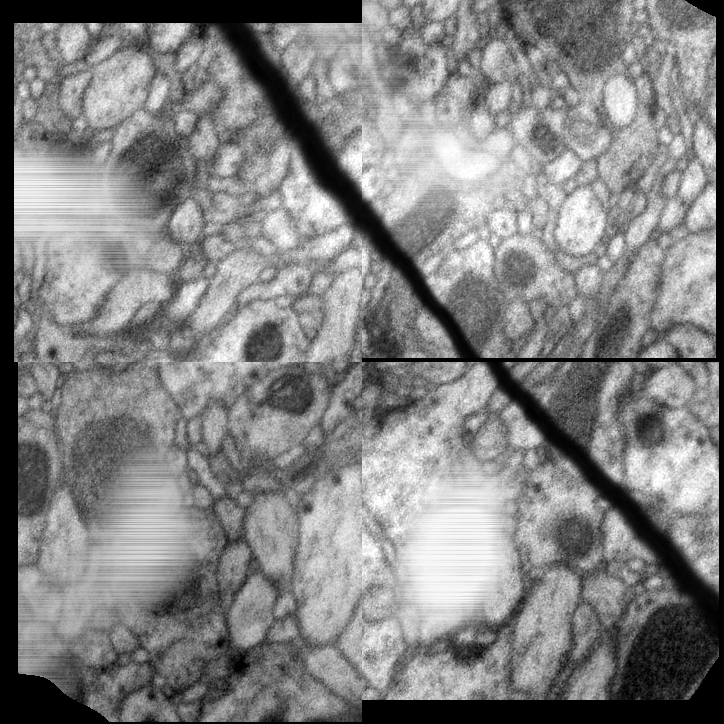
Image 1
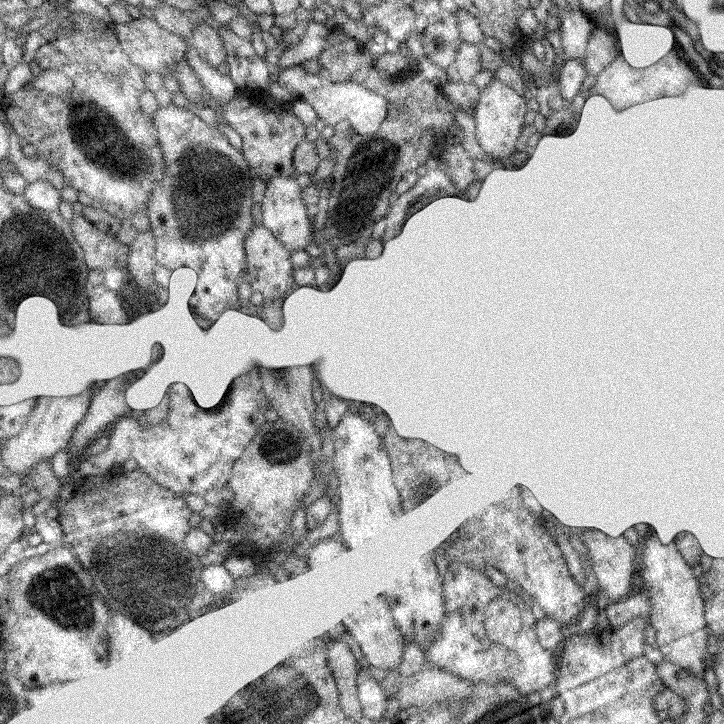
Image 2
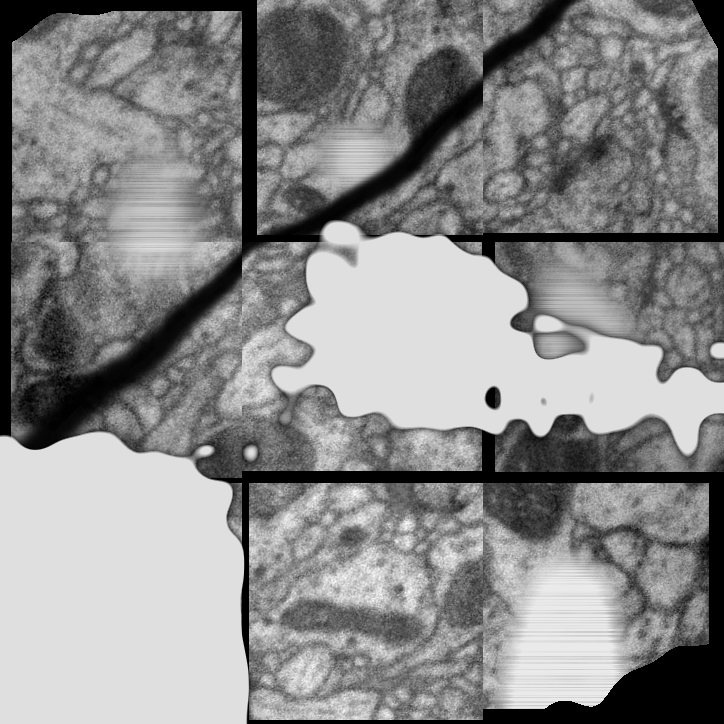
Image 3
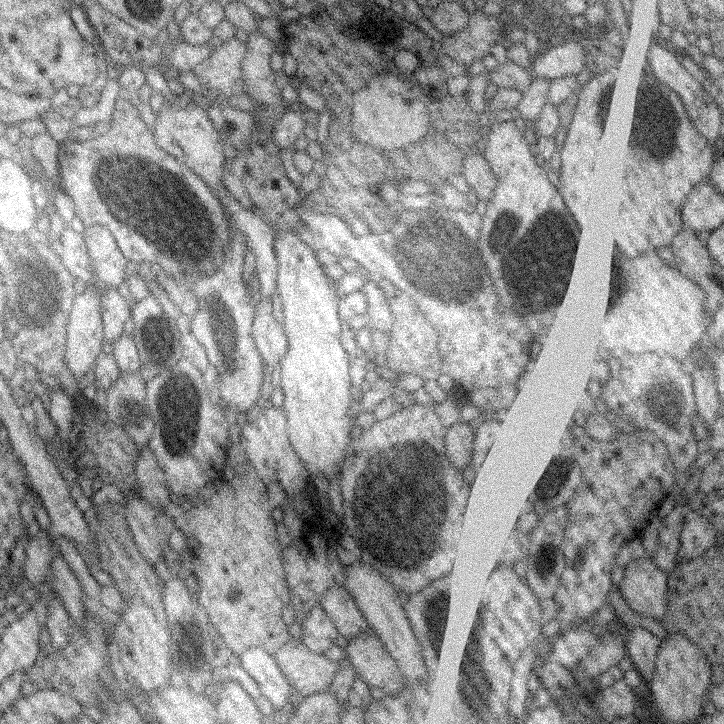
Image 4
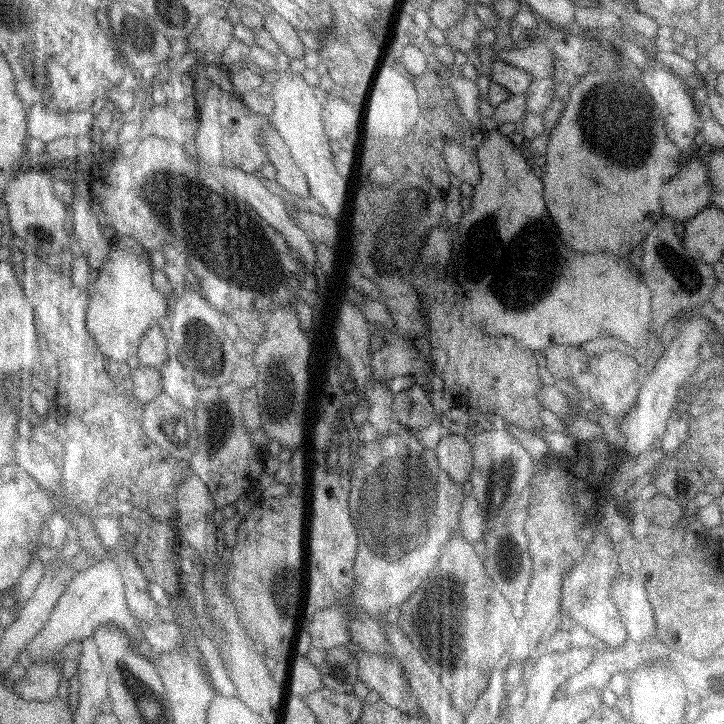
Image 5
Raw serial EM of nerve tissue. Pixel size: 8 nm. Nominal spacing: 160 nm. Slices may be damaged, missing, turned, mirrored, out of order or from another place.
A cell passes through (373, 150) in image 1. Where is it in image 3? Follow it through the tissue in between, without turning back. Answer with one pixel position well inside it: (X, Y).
(475, 181)

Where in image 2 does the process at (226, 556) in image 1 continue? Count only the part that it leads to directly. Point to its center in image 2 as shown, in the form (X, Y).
(345, 667)

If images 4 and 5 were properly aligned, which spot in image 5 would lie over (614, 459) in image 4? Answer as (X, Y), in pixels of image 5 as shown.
(570, 447)

